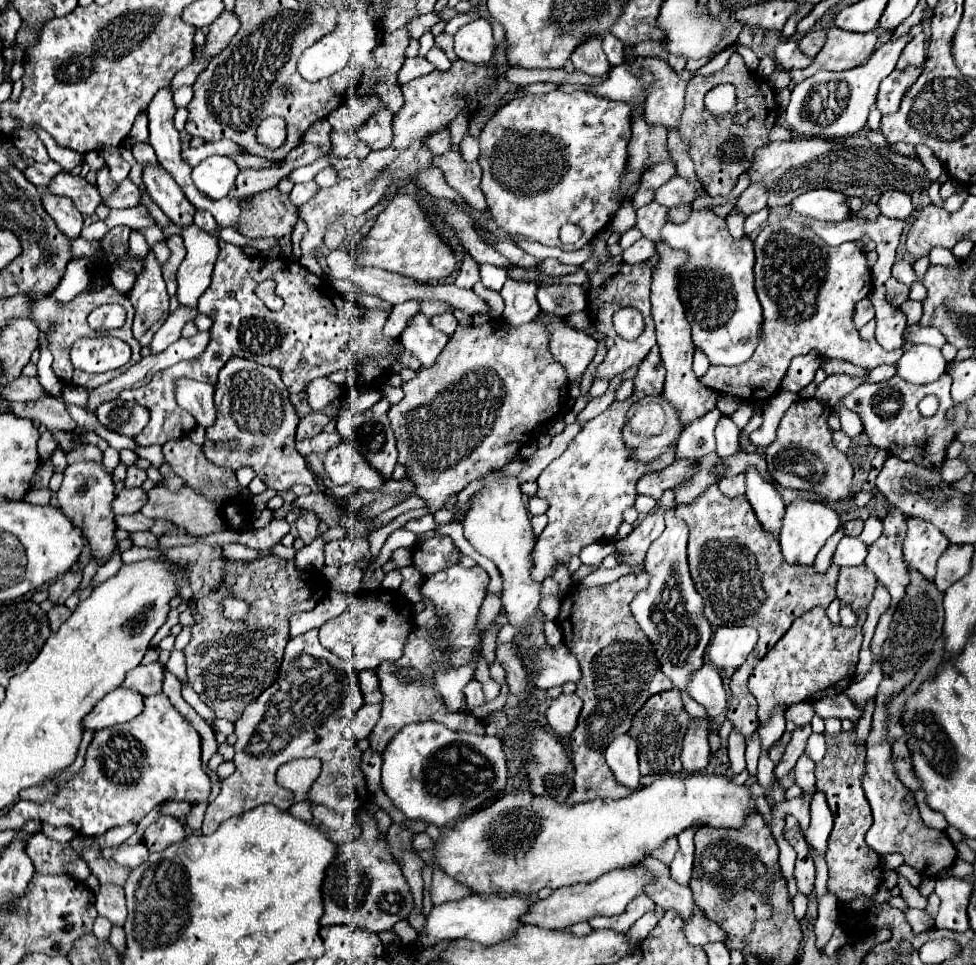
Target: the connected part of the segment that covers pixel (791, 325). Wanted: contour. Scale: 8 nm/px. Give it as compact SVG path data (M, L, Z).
M779 218L767 224L755 240L755 292L763 306L761 344L753 356L739 366L711 366L707 374L701 376L701 384L713 388L715 392L727 392L741 400L759 402L777 394L787 374L789 362L799 354L809 354L811 350L817 350L823 358L847 360L857 366L865 366L867 370L873 370L881 364L895 364L901 358L901 348L887 352L877 342L863 340L853 324L855 304L865 298L871 288L871 270L867 266L865 254L855 246L855 242L845 242L835 248L827 246L815 232L789 218Z

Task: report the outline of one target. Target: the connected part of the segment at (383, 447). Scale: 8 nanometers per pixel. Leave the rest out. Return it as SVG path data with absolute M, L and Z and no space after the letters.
M381 398L371 410L359 414L359 412L343 412L337 418L337 432L349 442L353 444L353 448L357 448L357 452L383 476L383 478L391 478L395 464L397 464L397 448L395 448L395 436L393 430L389 428L389 420L387 420L387 410L389 410L389 402L385 398Z

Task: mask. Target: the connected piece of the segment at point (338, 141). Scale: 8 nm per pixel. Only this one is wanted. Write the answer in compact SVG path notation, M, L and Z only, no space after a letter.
M333 130L331 132L331 144L333 144L333 154L339 156L339 158L345 158L353 152L353 146L357 144L357 134L355 132L337 132Z

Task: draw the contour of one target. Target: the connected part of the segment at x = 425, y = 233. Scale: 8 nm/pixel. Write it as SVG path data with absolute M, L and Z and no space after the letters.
M397 194L377 216L373 228L359 242L353 244L349 254L361 266L383 268L413 278L417 282L441 280L455 270L453 250L437 236L415 194Z

